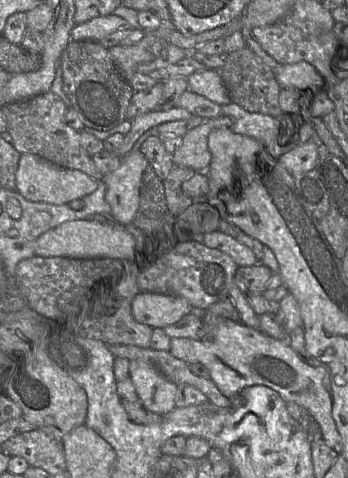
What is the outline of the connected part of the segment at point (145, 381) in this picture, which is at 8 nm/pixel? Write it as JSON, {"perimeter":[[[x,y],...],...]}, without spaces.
{"perimeter":[[[130,360],[130,379],[140,401],[148,410],[163,416],[176,407],[177,385],[153,365]]]}

